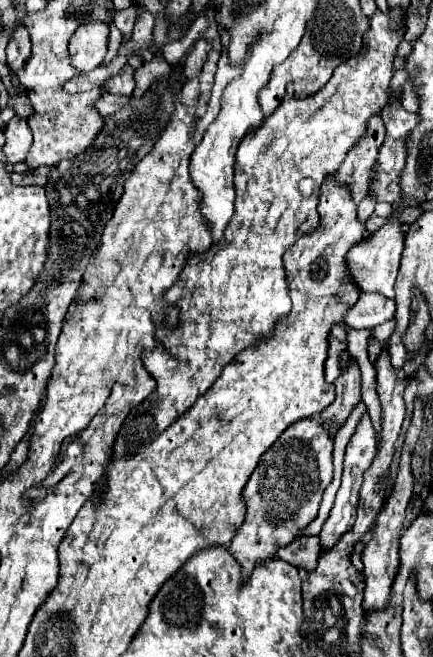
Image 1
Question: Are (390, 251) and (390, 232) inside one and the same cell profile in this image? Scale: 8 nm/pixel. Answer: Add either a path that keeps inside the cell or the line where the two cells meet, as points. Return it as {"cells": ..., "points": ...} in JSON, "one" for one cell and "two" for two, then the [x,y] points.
{"cells":"one","points":[[391,242]]}

